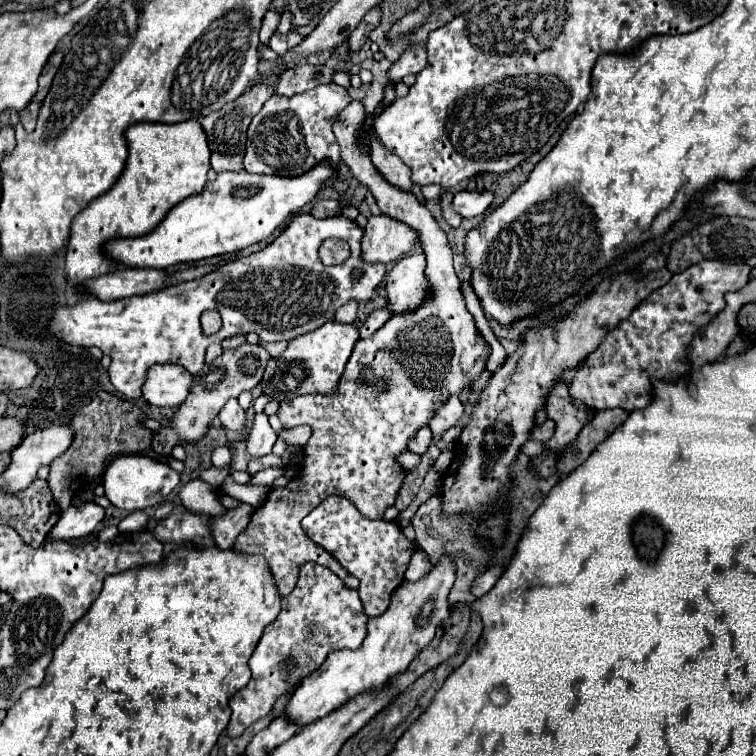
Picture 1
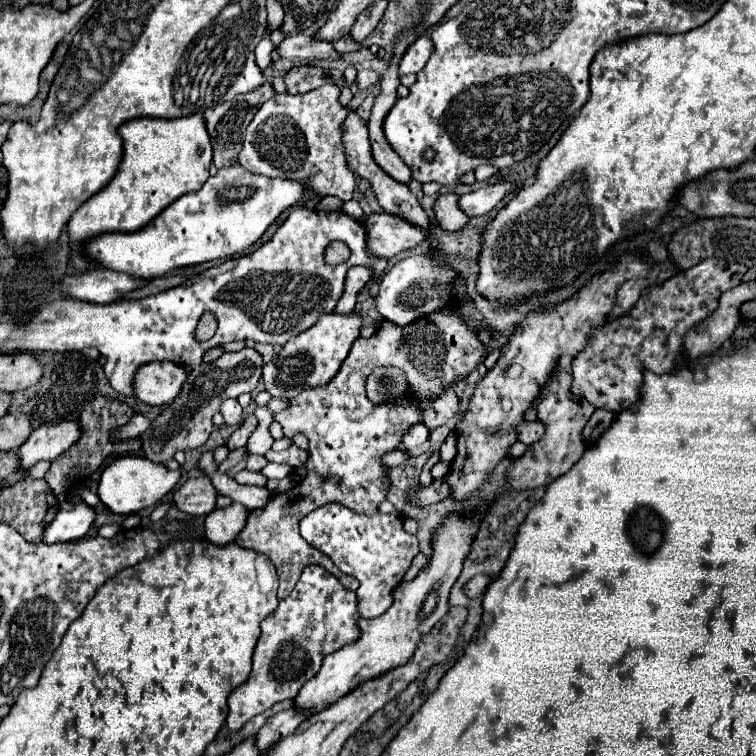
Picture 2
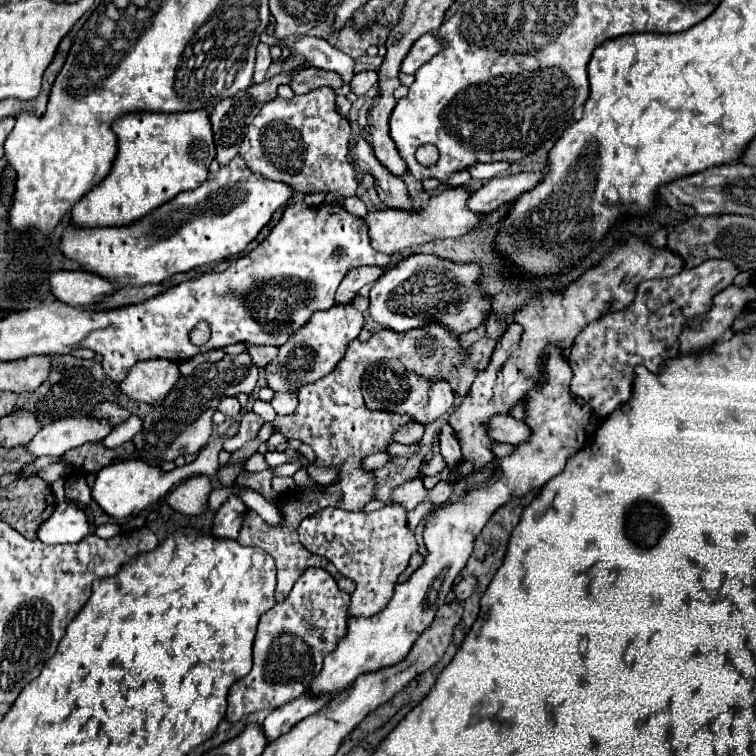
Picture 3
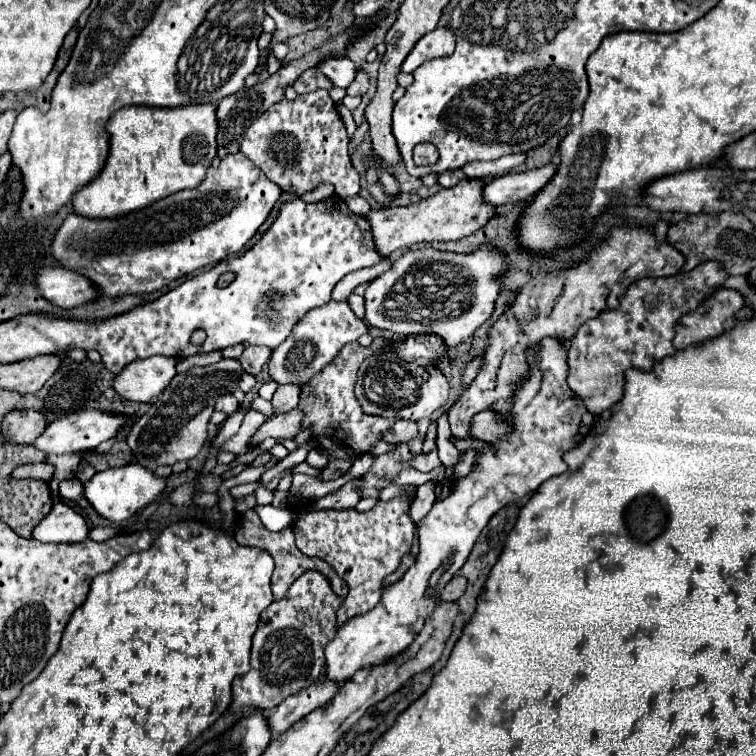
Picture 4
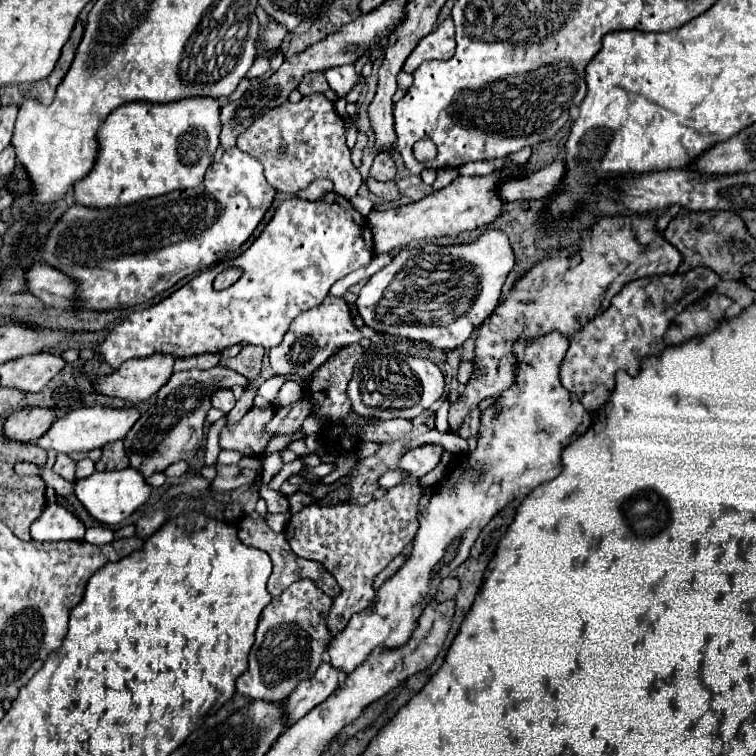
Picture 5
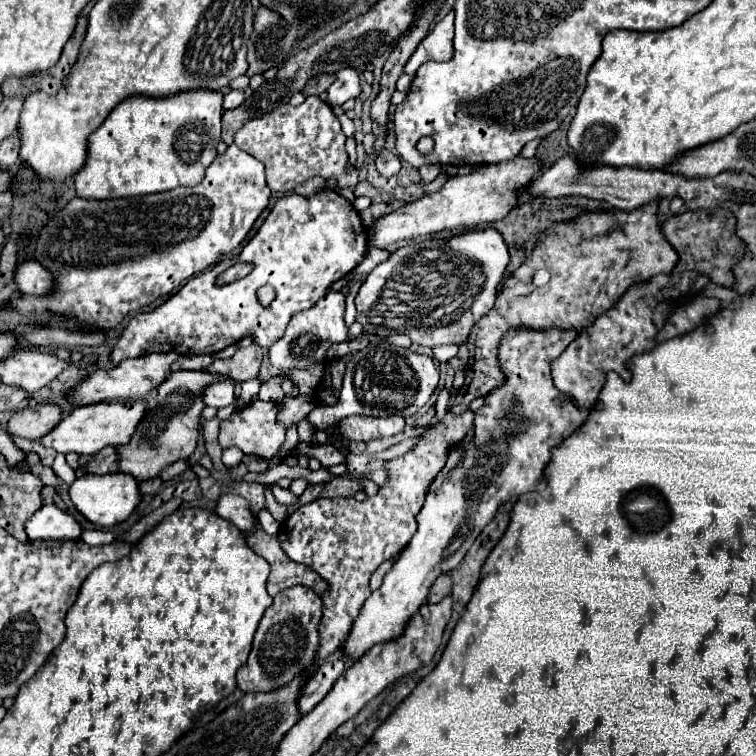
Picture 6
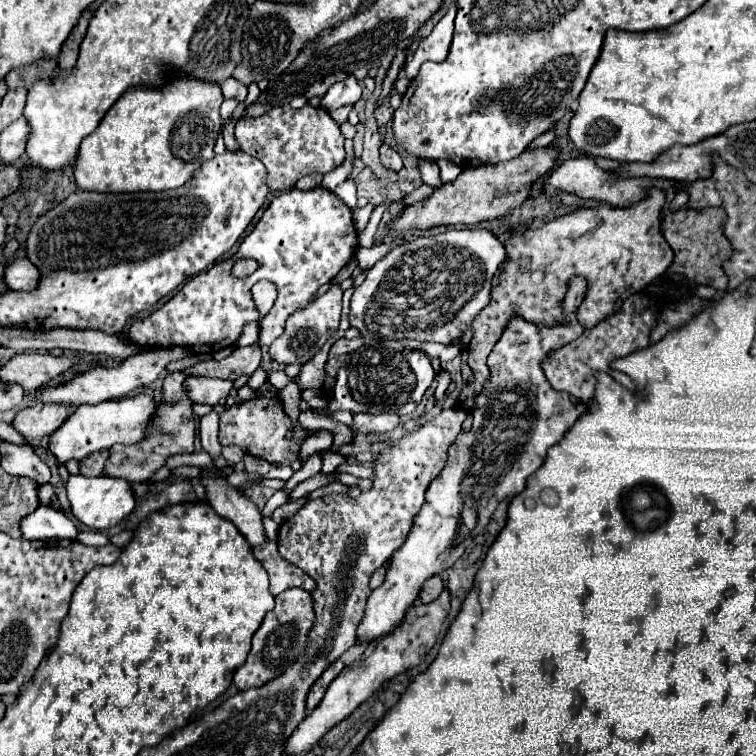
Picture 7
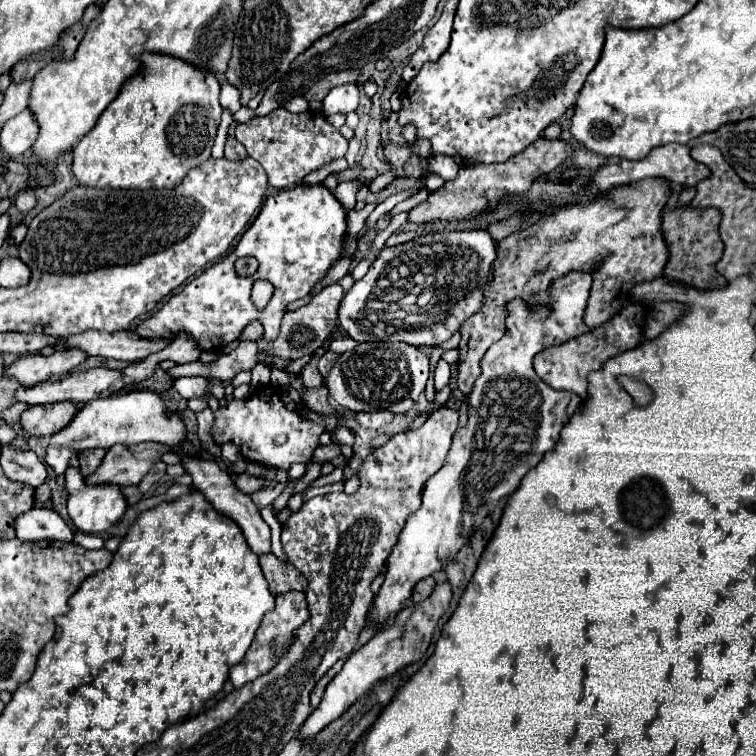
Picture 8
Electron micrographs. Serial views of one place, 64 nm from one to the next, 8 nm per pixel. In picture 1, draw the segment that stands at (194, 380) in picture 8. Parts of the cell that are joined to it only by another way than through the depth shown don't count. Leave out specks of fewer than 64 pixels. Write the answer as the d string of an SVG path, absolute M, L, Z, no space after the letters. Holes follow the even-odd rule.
M232 398L224 404L224 408L220 410L220 420L222 420L222 426L228 428L228 430L242 430L244 428L244 420L246 420L246 412L240 408L238 400Z

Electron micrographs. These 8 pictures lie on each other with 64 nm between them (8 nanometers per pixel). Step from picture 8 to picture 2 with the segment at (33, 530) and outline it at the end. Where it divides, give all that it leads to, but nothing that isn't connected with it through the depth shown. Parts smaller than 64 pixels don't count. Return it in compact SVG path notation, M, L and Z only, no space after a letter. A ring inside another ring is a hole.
M62 502L56 518L44 528L42 542L44 544L58 544L58 542L70 542L84 538L86 532L90 530L94 522L94 508L86 506L84 502L72 504L72 502Z

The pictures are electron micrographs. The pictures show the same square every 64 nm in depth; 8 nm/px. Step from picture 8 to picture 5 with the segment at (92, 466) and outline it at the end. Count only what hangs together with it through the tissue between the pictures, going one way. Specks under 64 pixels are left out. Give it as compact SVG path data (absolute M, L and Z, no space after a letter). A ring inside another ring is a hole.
M108 444L102 448L102 458L96 462L96 472L106 472L106 470L122 470L128 468L128 456L122 446L118 444Z

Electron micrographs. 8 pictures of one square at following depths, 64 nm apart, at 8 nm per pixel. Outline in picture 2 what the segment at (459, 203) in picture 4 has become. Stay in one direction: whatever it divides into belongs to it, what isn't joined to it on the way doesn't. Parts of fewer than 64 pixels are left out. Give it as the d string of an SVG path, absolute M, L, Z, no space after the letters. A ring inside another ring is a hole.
M446 192L446 194L438 196L438 200L434 204L434 218L436 218L436 226L446 230L446 232L458 232L470 220L460 210L460 206L458 206L458 194L454 194L454 192ZM388 212L370 214L364 226L370 252L382 258L392 258L402 250L410 250L428 236L424 228Z

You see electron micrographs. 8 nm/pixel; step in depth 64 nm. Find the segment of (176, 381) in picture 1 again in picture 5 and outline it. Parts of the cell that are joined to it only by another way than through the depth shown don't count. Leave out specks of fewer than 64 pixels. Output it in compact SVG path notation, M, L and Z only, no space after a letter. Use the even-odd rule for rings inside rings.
M154 354L148 358L126 360L112 374L100 376L94 392L122 398L126 402L144 402L168 382L174 360L176 358L172 354Z

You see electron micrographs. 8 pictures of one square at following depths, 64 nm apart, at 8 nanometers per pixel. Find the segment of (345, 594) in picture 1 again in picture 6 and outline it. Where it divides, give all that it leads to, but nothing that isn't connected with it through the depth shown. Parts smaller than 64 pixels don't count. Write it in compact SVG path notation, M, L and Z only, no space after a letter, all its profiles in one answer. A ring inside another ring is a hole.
M302 586L282 590L274 596L276 608L264 612L264 618L254 634L248 662L236 672L236 682L242 692L270 692L288 684L296 674L312 664L322 616L322 608L308 608L308 604L312 604L312 596L314 592L308 592L308 588Z

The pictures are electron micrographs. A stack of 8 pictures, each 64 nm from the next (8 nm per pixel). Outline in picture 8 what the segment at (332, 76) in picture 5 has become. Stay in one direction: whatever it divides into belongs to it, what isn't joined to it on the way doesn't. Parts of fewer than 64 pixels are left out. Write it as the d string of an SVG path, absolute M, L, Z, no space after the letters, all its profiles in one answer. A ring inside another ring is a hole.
M344 84L330 90L330 94L324 98L324 112L326 114L348 114L358 108L358 86L356 84Z

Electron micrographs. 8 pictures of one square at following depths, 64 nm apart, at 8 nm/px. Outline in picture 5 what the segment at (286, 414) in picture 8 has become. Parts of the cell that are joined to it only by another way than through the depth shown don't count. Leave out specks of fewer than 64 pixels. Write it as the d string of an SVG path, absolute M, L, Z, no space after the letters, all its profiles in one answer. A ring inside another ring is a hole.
M252 406L236 424L226 424L220 432L220 448L238 450L244 456L262 456L274 434L266 432L266 424L274 416L274 406Z

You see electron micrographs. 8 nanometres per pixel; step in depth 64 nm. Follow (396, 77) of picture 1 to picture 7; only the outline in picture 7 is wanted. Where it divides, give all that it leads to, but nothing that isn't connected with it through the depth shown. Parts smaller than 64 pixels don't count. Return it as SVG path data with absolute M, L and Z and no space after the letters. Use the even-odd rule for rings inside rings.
M452 4L448 8L448 12L444 14L444 18L430 32L430 36L426 36L420 42L418 50L412 54L410 62L406 62L406 68L404 68L404 74L406 74L408 80L414 80L416 78L420 66L426 60L442 62L448 56L450 42L452 42L452 30L454 30L454 16L456 16L456 4Z

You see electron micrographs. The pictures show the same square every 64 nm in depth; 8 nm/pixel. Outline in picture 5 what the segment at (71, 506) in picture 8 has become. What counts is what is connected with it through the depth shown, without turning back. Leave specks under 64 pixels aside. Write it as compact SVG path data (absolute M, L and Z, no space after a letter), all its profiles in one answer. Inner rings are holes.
M124 468L116 472L94 472L88 478L76 480L74 488L74 496L88 510L88 514L106 526L116 526L122 520L126 520L136 508L140 508L148 500L150 492L152 488L134 468Z

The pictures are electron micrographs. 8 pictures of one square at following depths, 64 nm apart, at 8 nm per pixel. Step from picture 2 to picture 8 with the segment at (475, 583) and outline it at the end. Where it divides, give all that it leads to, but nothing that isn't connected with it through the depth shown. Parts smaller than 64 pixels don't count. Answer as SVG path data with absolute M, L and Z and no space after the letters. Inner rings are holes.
M422 578L422 580L418 580L416 586L414 586L414 590L412 590L412 600L418 602L418 600L426 598L432 588L434 588L434 578Z

